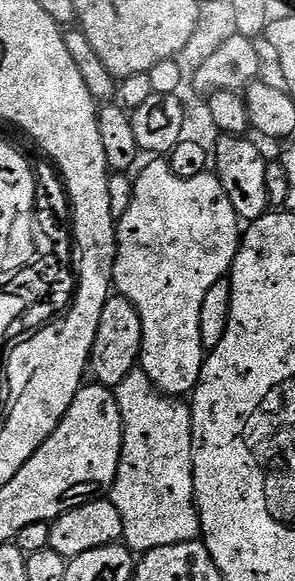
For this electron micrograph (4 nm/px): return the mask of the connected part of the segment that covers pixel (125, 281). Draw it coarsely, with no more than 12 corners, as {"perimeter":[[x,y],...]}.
{"perimeter":[[207,171],[133,181],[113,289],[141,316],[139,365],[189,395],[199,311],[237,258],[239,218]]}

